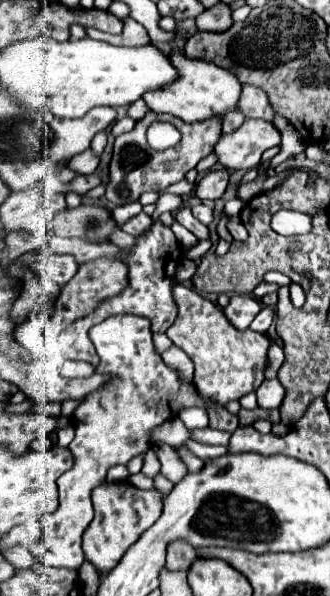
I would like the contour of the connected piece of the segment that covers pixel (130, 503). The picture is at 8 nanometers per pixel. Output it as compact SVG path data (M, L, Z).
M117 482L103 484L93 490L93 508L95 518L83 532L83 552L85 560L91 562L97 574L103 578L115 568L115 564L129 550L129 546L135 544L139 536L159 520L163 510L163 498L157 490L139 490L129 482L127 486L123 482Z

